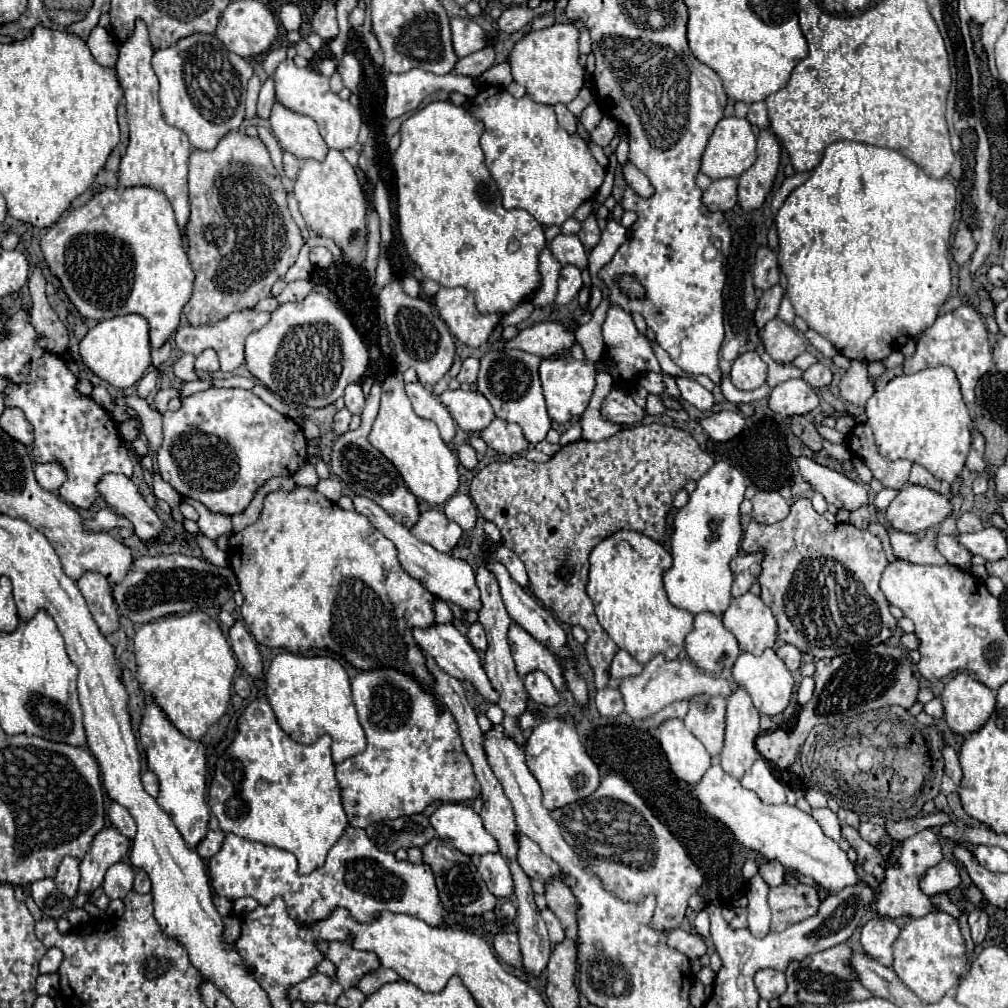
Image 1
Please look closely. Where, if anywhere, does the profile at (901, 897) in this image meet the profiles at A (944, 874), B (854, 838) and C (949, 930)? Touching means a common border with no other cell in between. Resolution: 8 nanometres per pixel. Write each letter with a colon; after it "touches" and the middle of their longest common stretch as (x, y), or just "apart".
A: touches (923, 875)
B: touches (884, 875)
C: touches (923, 915)

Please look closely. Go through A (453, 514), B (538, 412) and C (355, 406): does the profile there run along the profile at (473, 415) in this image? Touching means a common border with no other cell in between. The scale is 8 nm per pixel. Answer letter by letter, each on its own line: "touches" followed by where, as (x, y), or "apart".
A: apart
B: touches (486, 399)
C: apart

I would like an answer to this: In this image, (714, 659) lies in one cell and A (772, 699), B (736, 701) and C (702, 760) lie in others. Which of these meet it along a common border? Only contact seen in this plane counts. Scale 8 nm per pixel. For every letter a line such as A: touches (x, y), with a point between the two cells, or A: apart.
A: touches (735, 661)
B: apart
C: apart

